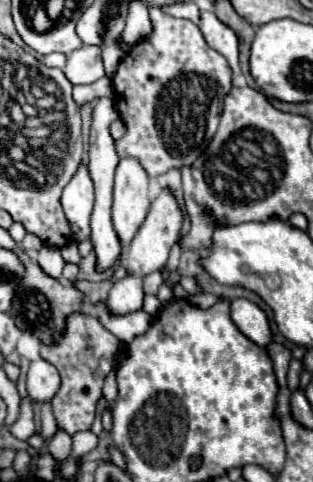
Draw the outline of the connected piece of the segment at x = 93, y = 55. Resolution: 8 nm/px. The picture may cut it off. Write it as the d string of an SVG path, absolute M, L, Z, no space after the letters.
M82 46L68 56L64 74L72 84L92 84L104 76L100 46Z

